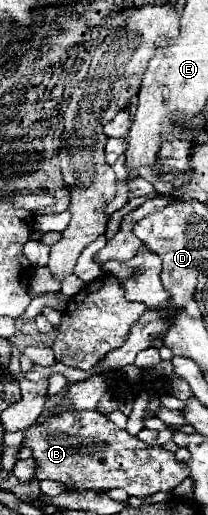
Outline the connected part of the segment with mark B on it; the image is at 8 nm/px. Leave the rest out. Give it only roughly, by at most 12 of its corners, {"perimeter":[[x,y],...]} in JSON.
{"perimeter":[[94,410],[28,426],[36,480],[144,498],[190,476]]}

